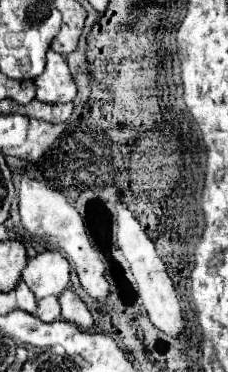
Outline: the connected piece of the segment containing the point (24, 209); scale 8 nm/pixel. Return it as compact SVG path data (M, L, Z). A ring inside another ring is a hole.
M25 178L19 186L19 212L21 212L23 226L35 238L57 246L65 254L65 258L75 266L79 282L89 292L91 298L101 302L109 296L109 282L105 278L105 264L97 256L97 250L95 250L95 246L91 244L91 240L87 236L83 218L79 216L75 206L61 192L49 188L45 182Z

